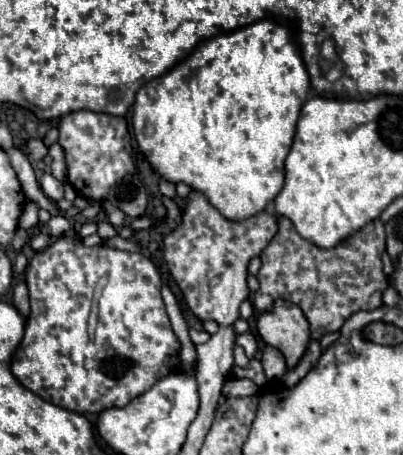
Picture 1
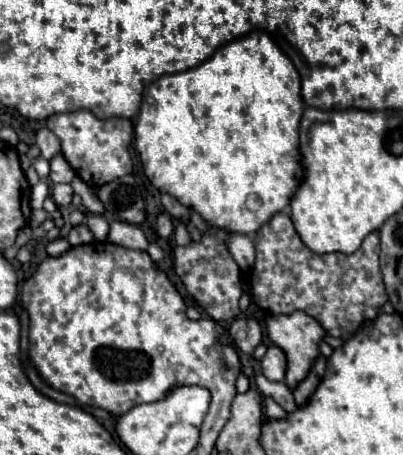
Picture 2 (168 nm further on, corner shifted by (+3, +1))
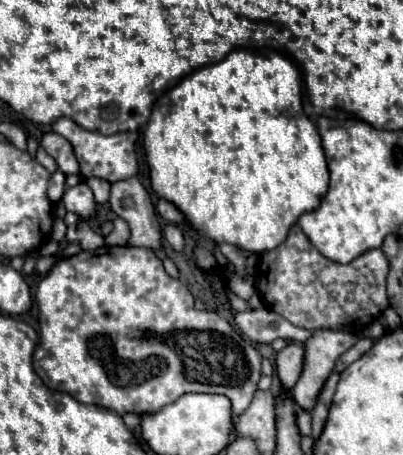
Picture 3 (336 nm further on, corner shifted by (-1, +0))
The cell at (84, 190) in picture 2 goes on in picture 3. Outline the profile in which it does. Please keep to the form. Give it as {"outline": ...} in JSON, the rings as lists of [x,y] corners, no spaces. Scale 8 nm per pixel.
{"outline":[[[45,133],[41,139],[41,147],[57,161],[59,169],[67,175],[67,173],[79,173],[79,165],[73,153],[73,147],[69,145],[69,141],[57,133]]]}

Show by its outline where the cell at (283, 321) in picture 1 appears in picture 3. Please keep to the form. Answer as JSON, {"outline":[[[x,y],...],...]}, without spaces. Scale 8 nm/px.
{"outline":[[[319,329],[305,343],[305,367],[297,385],[293,387],[295,403],[303,411],[311,411],[317,403],[317,393],[321,393],[325,381],[335,369],[335,361],[357,341],[355,335],[345,331]]]}

